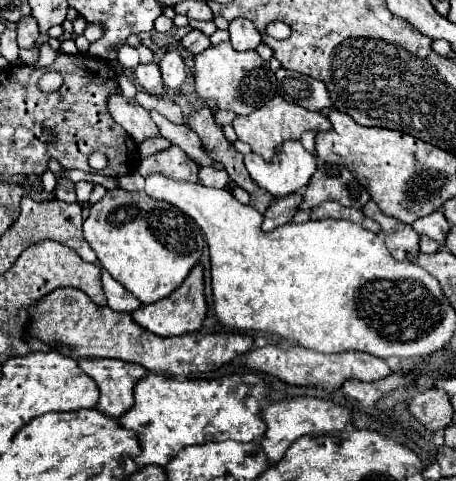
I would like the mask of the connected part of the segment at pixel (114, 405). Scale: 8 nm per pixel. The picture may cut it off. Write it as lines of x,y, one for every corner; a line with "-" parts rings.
78,359
80,369
90,375
98,389
100,399
94,409
118,419
134,405
134,385
146,373
142,365
126,363
120,359

